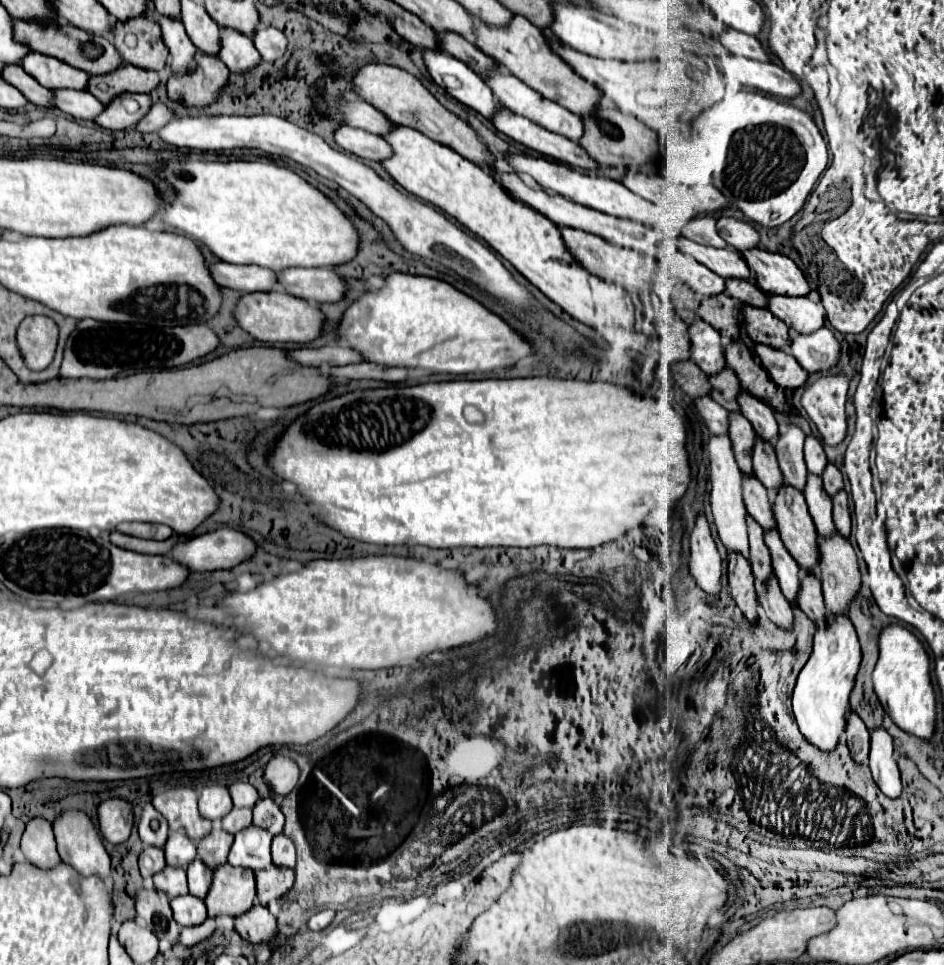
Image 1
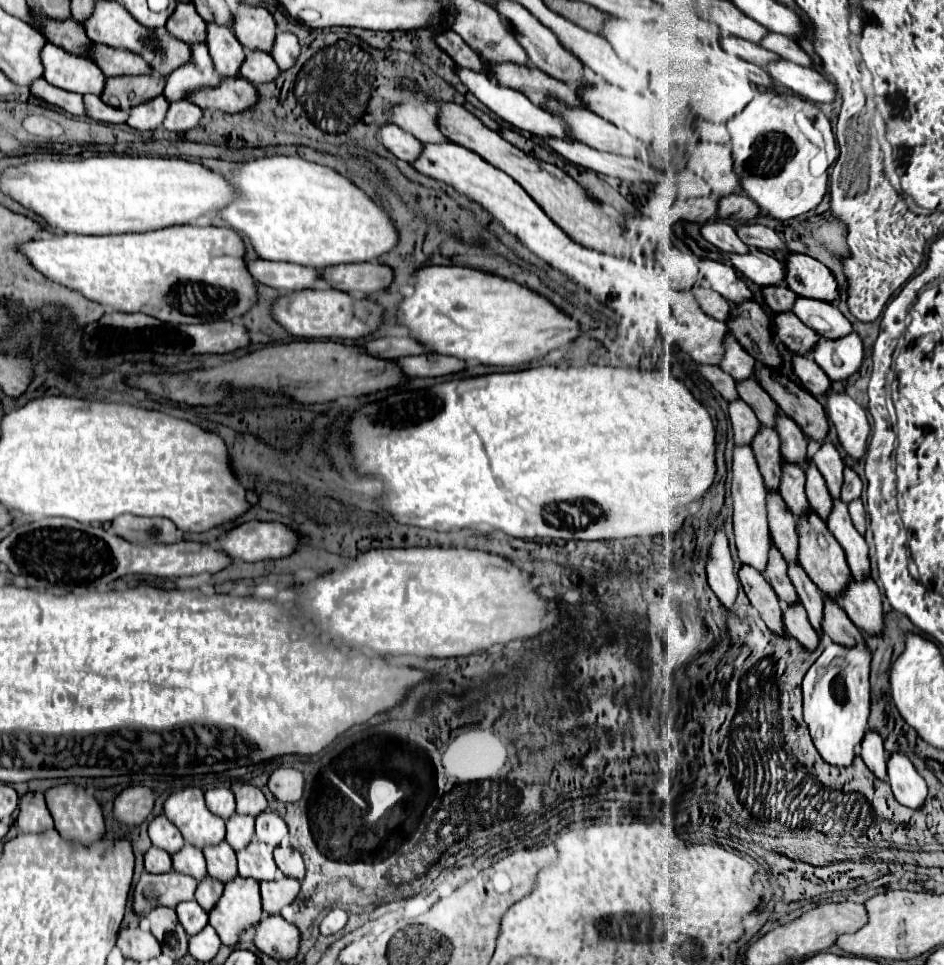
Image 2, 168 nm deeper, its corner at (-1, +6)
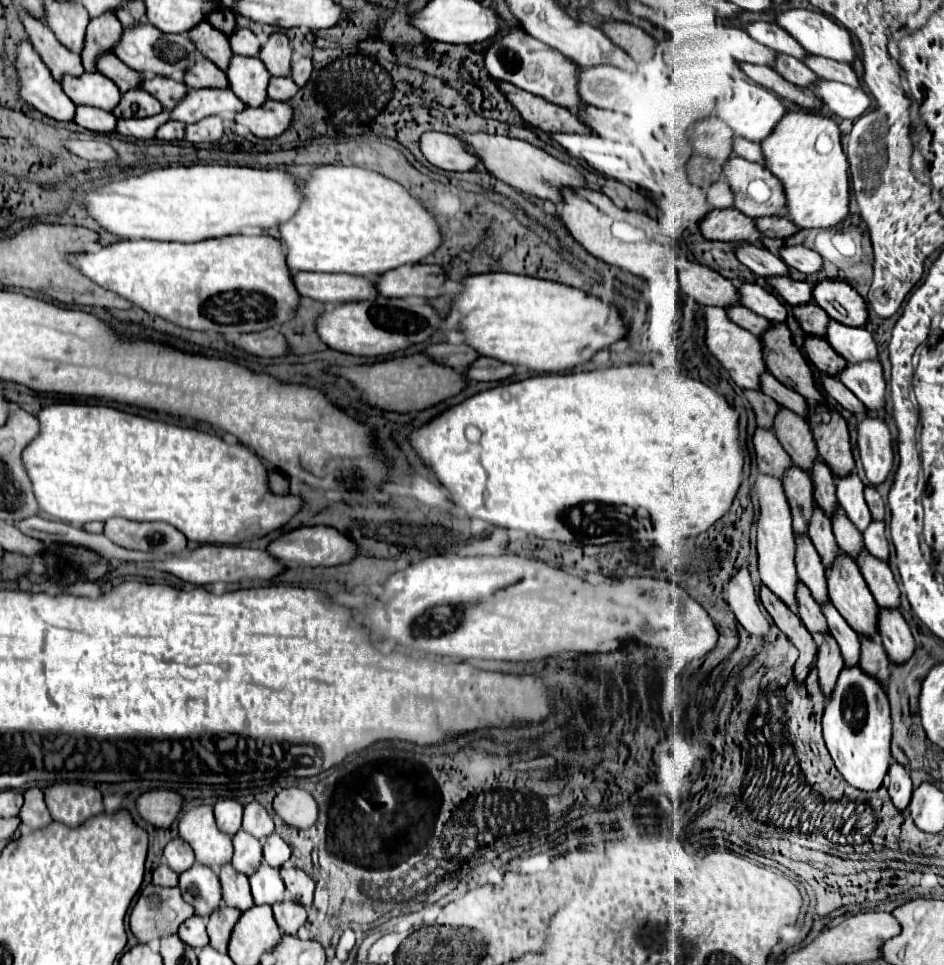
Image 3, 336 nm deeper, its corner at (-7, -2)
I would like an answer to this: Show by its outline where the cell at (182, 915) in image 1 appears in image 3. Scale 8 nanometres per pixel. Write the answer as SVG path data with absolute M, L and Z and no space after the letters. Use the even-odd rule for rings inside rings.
M192 915L190 919L186 919L186 923L180 925L178 929L178 935L180 939L194 947L194 949L200 949L204 945L208 945L208 933L206 933L206 921L198 915Z

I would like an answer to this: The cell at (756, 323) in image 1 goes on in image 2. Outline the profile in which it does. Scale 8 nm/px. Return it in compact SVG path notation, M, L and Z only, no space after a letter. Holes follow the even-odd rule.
M778 313L774 317L774 327L776 337L796 355L810 353L820 339L820 335L806 327L802 321L798 321L794 313Z

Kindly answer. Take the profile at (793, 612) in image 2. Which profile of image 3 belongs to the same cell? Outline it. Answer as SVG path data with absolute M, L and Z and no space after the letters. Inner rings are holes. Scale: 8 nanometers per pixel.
M824 633L822 641L818 645L818 653L816 653L816 669L818 669L820 687L822 687L824 695L832 693L836 677L842 667L844 667L844 659L840 655L840 649L838 649L834 637Z

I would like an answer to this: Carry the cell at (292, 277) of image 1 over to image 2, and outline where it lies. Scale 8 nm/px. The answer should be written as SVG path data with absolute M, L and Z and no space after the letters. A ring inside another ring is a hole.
M350 263L322 269L322 283L346 291L350 295L372 295L380 289L386 289L394 281L392 267L384 263Z

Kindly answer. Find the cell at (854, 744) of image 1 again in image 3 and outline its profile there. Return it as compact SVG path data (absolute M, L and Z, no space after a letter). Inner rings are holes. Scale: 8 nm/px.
M892 761L892 767L888 769L888 793L892 797L892 803L900 811L906 811L912 795L912 781L906 775L906 769L896 761Z

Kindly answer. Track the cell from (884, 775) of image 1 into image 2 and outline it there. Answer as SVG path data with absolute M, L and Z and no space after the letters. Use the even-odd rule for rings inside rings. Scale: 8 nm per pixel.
M890 753L890 787L898 803L920 809L928 795L928 785L922 775L914 769L912 761L904 753Z

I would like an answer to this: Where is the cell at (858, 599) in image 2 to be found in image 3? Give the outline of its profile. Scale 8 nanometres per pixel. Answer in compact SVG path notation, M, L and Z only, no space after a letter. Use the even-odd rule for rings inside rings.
M878 609L876 629L892 663L904 663L910 659L914 651L914 637L898 609Z

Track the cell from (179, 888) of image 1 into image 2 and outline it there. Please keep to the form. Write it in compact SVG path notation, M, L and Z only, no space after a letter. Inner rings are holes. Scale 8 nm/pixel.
M168 871L162 875L142 873L140 881L134 887L132 909L136 915L146 915L154 907L176 907L182 901L192 901L196 891L196 881L188 875L178 875Z

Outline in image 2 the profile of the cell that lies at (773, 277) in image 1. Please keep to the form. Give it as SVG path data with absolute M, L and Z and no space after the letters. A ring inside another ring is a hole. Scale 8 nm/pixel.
M790 253L786 259L786 285L800 297L834 303L840 299L838 283L830 269L808 255Z

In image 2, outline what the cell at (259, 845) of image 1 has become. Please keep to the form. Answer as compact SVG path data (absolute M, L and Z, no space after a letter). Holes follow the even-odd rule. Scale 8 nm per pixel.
M252 839L248 847L236 853L238 855L238 873L240 877L250 877L256 881L274 881L278 879L278 867L272 859L272 849L266 843Z

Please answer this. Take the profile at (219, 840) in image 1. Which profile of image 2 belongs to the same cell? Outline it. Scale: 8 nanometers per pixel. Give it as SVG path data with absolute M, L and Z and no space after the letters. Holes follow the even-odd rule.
M222 841L218 847L206 847L204 851L208 863L208 875L220 883L228 883L238 877L236 869L236 853L234 849Z

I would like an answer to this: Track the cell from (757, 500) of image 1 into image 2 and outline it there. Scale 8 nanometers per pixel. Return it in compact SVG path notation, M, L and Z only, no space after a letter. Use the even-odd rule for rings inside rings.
M770 493L768 503L768 523L770 533L774 535L774 545L782 553L782 557L788 563L798 563L798 529L796 529L796 517L786 507L784 499L780 495Z

